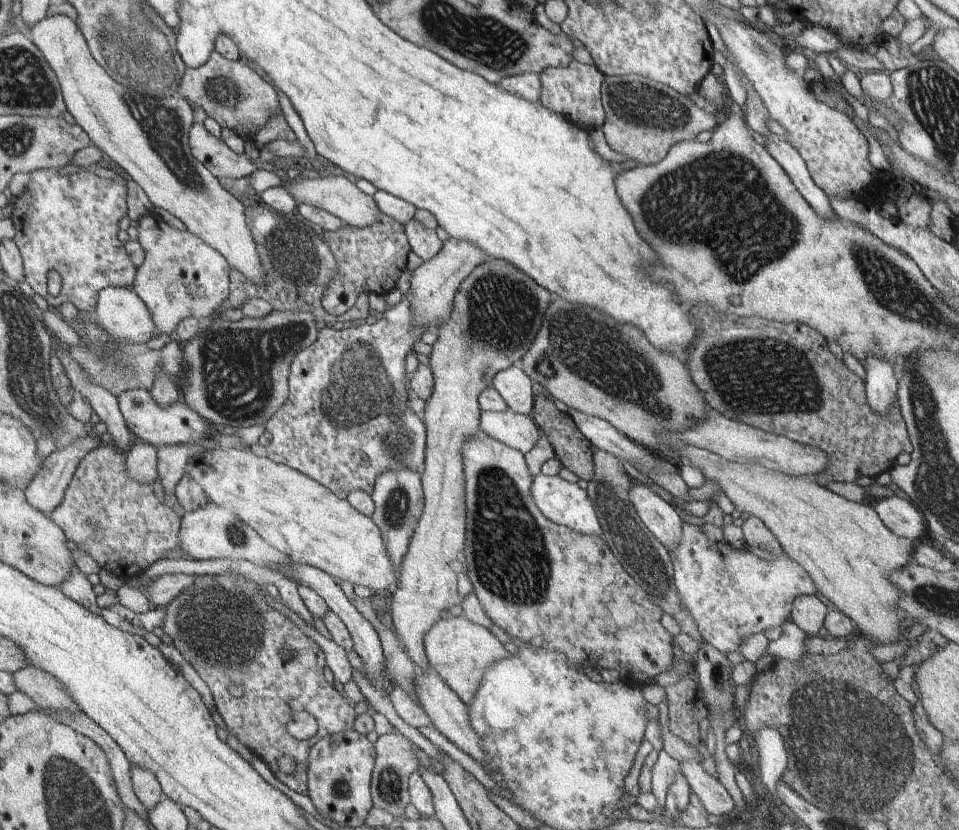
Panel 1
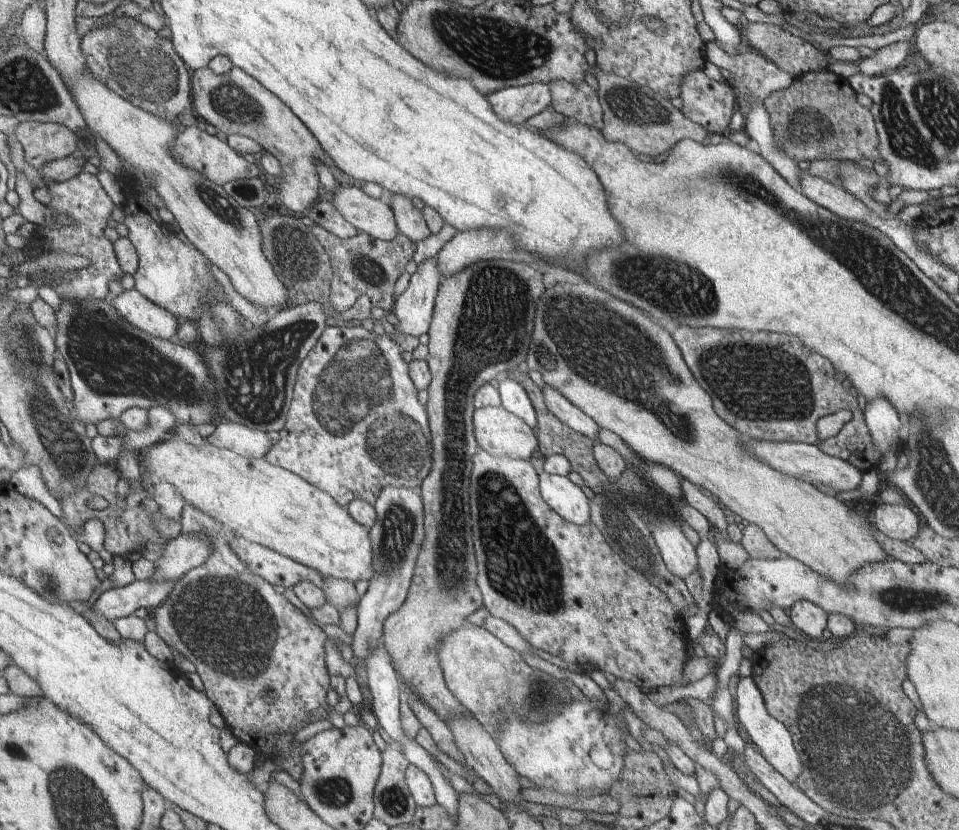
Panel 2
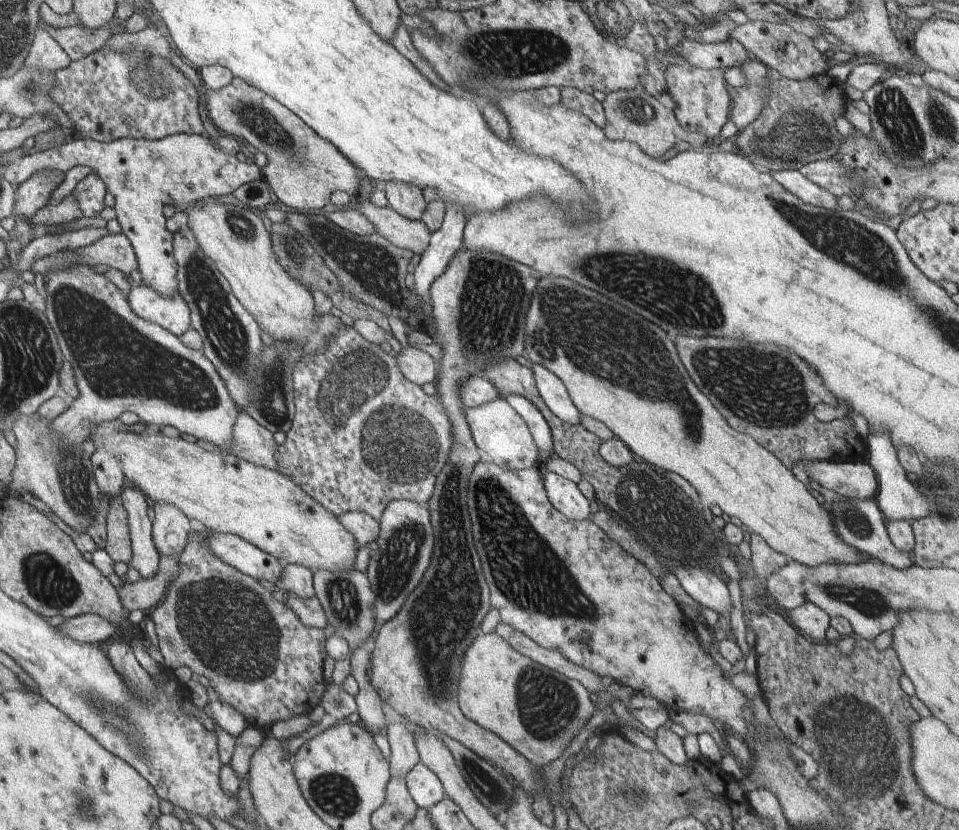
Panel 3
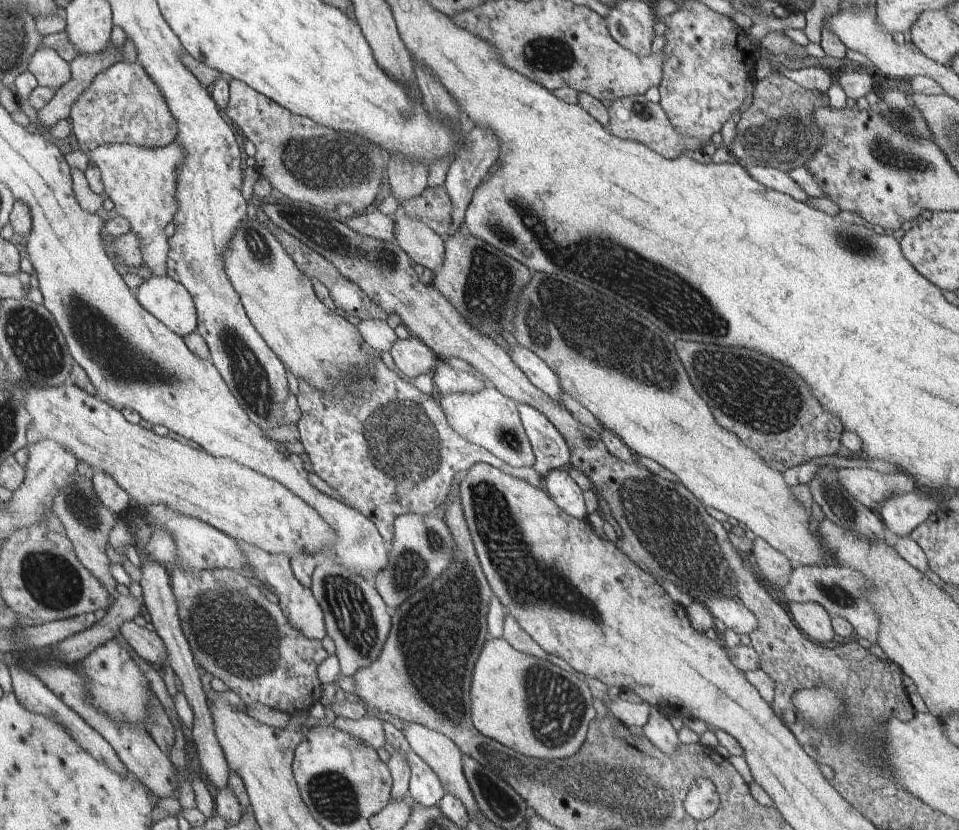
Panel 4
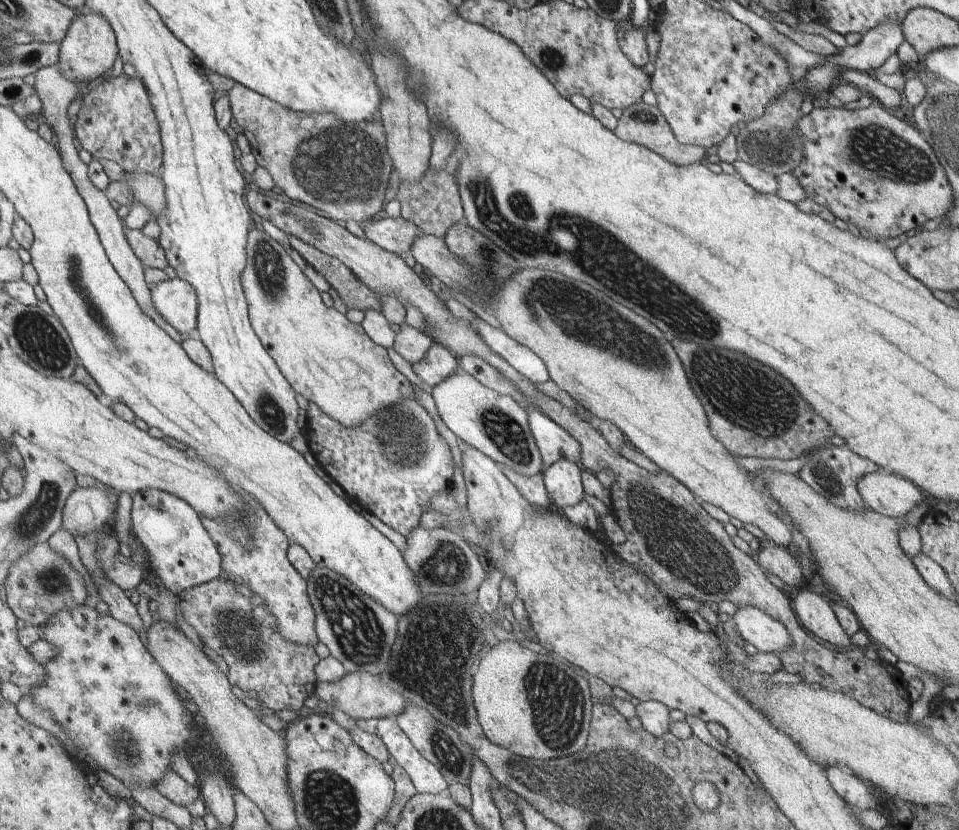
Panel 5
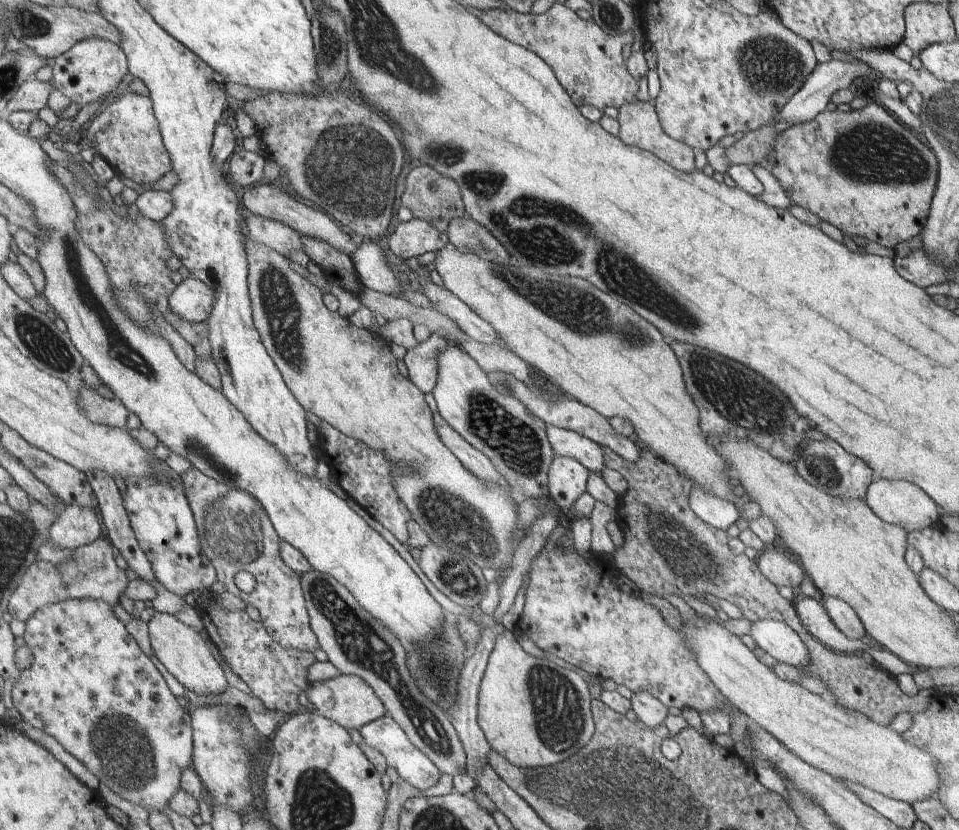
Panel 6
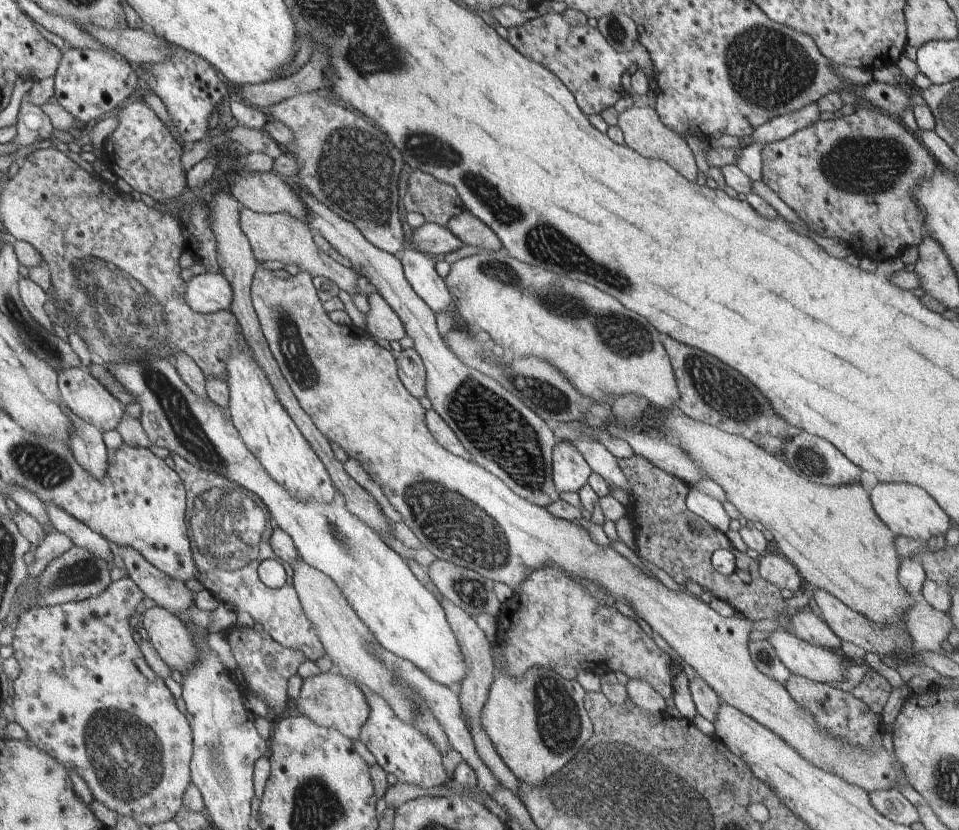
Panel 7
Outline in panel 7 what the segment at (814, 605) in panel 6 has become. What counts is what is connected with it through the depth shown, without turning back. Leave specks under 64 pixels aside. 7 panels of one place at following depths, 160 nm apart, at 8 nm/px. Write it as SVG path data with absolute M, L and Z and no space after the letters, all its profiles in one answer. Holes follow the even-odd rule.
M809 608L801 609L791 618L791 628L788 632L811 646L832 648L832 650L842 646L842 640Z

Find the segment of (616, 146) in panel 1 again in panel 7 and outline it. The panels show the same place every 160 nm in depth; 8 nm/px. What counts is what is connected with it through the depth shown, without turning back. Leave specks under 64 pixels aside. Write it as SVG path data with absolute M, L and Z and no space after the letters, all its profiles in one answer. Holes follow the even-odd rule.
M645 104L643 106L634 105L626 109L618 116L618 125L623 133L625 146L638 152L640 156L650 159L659 159L671 168L674 168L681 176L684 176L689 182L696 182L699 172L694 154L688 146L686 139L683 139L678 133L666 127L657 114L657 110Z

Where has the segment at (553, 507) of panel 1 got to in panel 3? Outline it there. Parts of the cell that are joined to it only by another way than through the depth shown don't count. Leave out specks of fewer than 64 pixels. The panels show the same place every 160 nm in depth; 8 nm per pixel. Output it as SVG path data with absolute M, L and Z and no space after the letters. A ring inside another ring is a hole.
M546 471L543 481L552 506L566 518L583 521L590 516L590 501L575 482L552 471Z

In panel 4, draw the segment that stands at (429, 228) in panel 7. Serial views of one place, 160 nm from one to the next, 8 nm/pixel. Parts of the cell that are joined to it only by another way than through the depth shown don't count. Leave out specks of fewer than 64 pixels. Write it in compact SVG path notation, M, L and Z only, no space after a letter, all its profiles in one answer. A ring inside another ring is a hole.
M379 211L370 214L356 212L352 218L346 219L345 224L357 234L377 240L395 241L392 215L386 216Z

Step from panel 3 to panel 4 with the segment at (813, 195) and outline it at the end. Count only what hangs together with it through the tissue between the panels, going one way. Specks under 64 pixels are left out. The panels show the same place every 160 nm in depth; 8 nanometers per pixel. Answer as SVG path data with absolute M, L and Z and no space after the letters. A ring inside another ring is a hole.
M748 166L747 170L756 182L766 186L766 188L788 194L800 203L810 200L810 196L786 172L776 170L776 168L764 168L764 166Z

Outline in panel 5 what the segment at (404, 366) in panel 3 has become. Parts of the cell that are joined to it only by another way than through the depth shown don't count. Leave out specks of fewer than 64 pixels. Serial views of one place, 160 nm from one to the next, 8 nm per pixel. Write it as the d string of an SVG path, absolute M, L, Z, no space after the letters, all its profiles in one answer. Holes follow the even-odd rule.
M405 322L400 325L400 329L395 333L394 350L404 357L408 362L417 363L424 358L426 351L434 342L433 338L416 330Z

